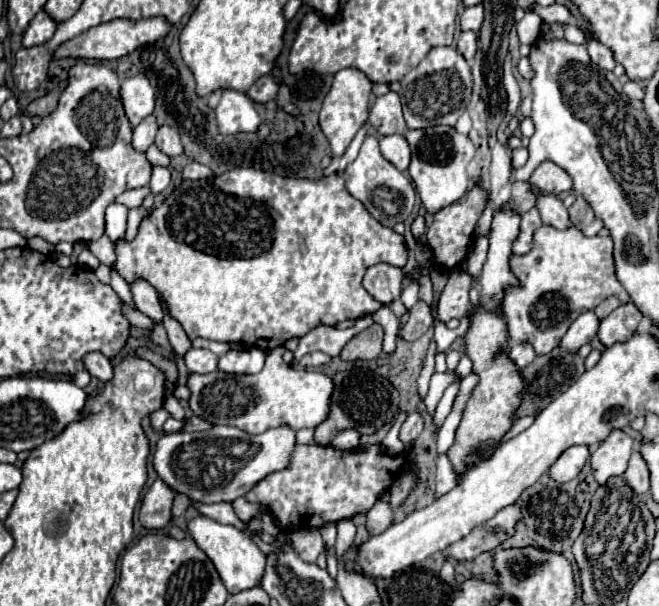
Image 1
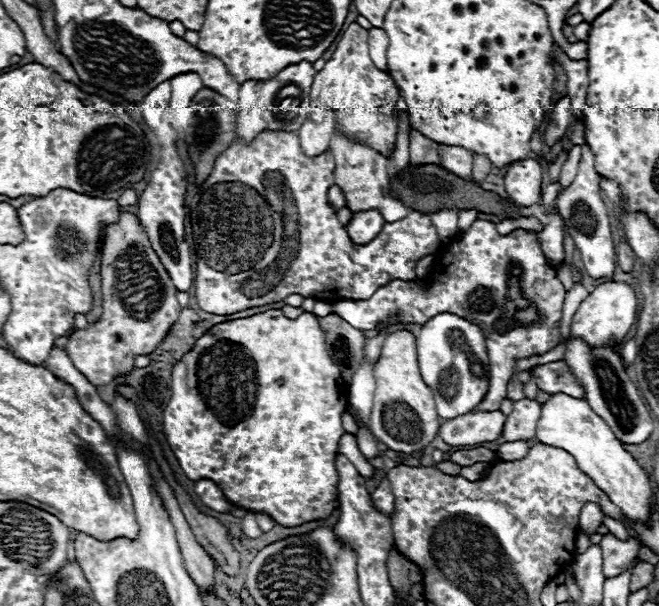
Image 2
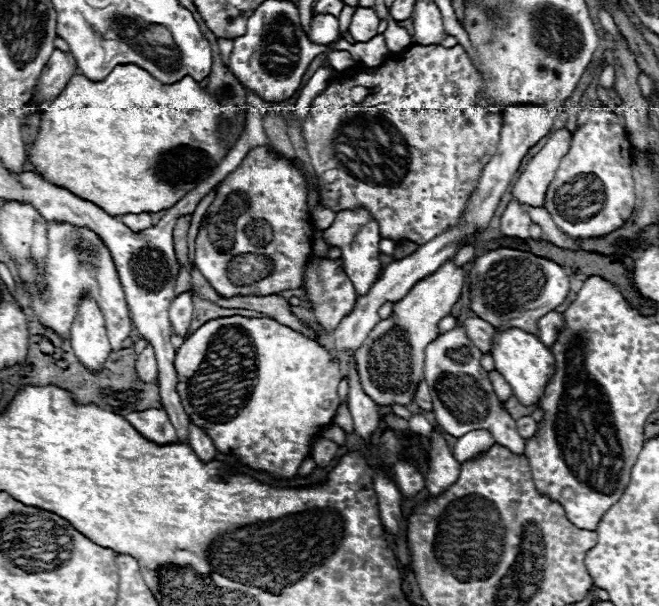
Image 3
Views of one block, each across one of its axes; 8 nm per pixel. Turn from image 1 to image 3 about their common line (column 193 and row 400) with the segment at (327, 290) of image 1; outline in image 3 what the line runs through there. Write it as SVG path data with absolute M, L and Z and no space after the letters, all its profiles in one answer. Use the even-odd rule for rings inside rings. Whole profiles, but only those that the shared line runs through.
M228 316L228 320L208 320L176 352L176 372L178 396L186 414L194 424L204 428L216 448L224 454L232 452L242 464L276 478L296 476L302 460L310 454L316 430L332 424L340 404L338 384L342 374L332 354L316 340L272 318Z

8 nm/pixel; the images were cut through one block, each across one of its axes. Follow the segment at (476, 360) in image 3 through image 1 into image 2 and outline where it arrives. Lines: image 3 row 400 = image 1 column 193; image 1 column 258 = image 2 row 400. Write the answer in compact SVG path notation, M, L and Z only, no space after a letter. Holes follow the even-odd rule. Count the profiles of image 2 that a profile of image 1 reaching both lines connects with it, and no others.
M438 314L430 318L416 336L418 364L422 380L432 388L438 416L444 420L472 412L488 392L488 352L480 326L456 314Z

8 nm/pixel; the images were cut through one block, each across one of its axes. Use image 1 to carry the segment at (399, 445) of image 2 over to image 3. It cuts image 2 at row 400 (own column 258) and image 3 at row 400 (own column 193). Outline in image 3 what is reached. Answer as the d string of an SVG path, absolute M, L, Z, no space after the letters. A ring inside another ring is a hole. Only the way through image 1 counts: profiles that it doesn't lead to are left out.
M446 260L434 274L422 278L414 288L394 304L392 316L376 324L368 334L362 348L356 352L356 370L364 394L372 396L382 406L410 404L424 370L424 350L438 336L438 322L458 302L464 286L466 272L450 260Z

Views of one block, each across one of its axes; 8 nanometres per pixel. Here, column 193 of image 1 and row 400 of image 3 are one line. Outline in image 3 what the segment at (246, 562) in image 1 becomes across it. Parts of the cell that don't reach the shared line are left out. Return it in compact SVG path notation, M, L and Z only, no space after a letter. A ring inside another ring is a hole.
M508 328L508 330L496 330L496 336L492 338L492 358L494 368L508 380L512 386L514 396L522 404L534 404L544 392L544 386L554 372L554 356L552 352L540 342L538 336L528 334L520 328Z

